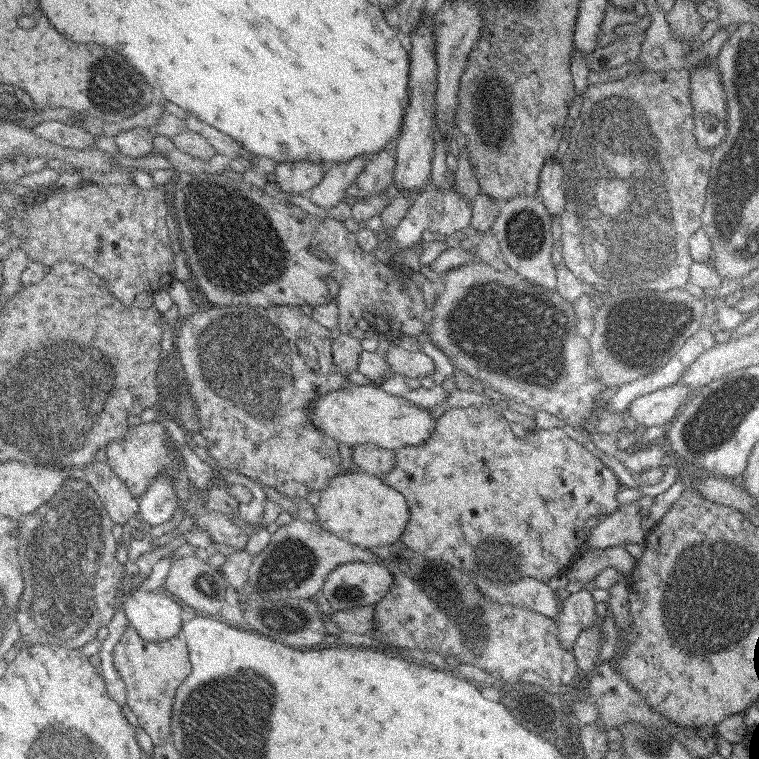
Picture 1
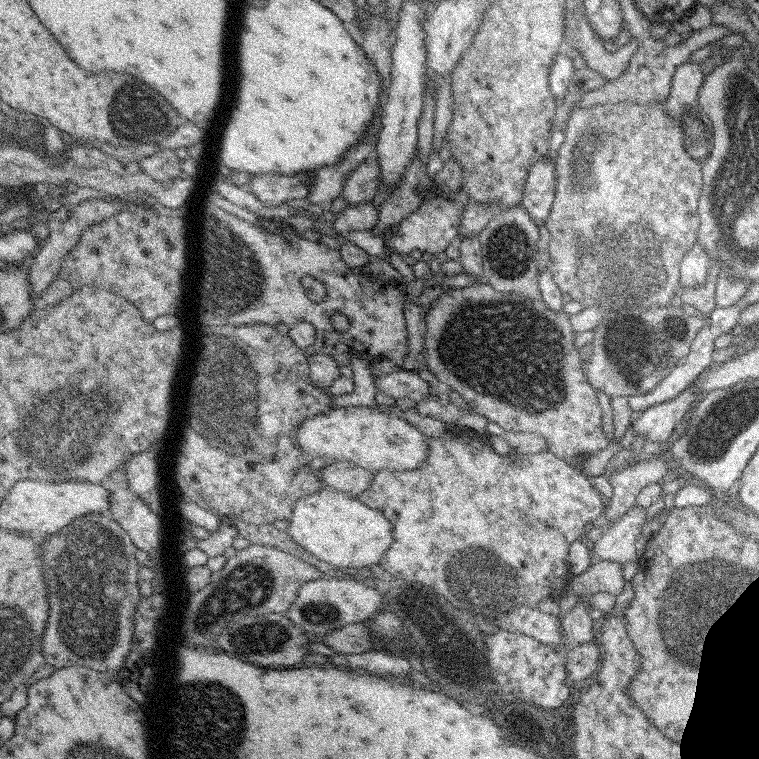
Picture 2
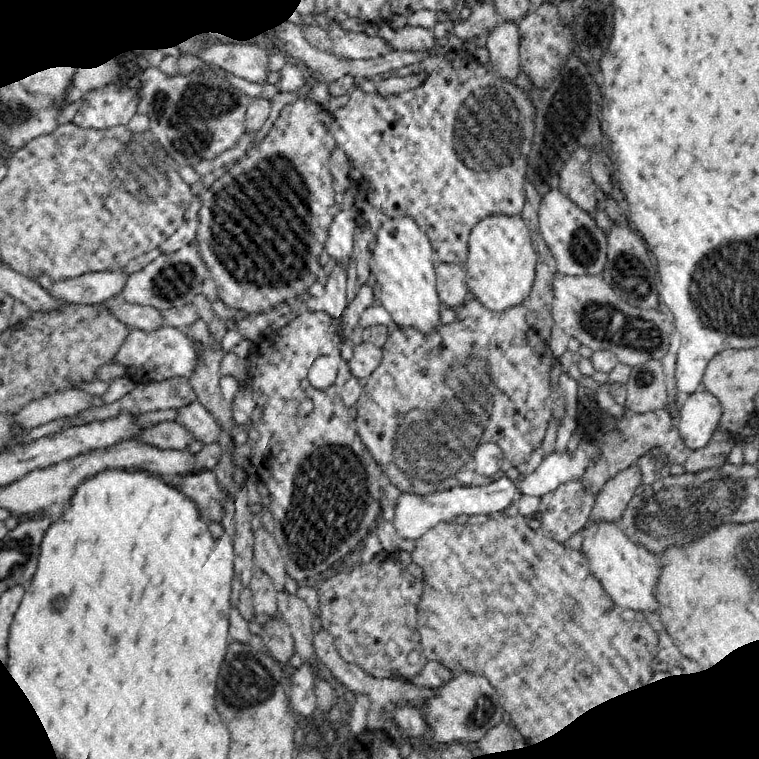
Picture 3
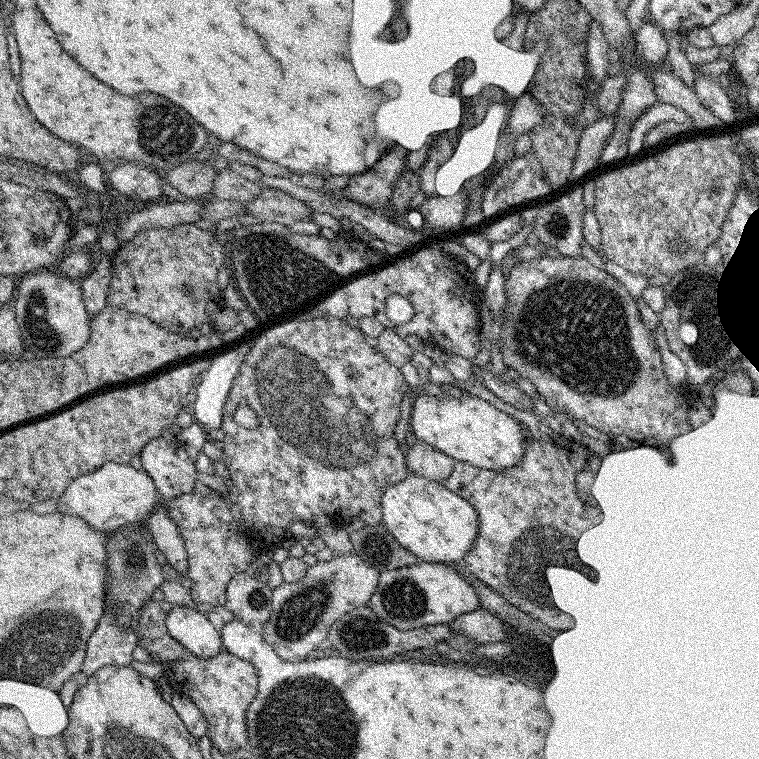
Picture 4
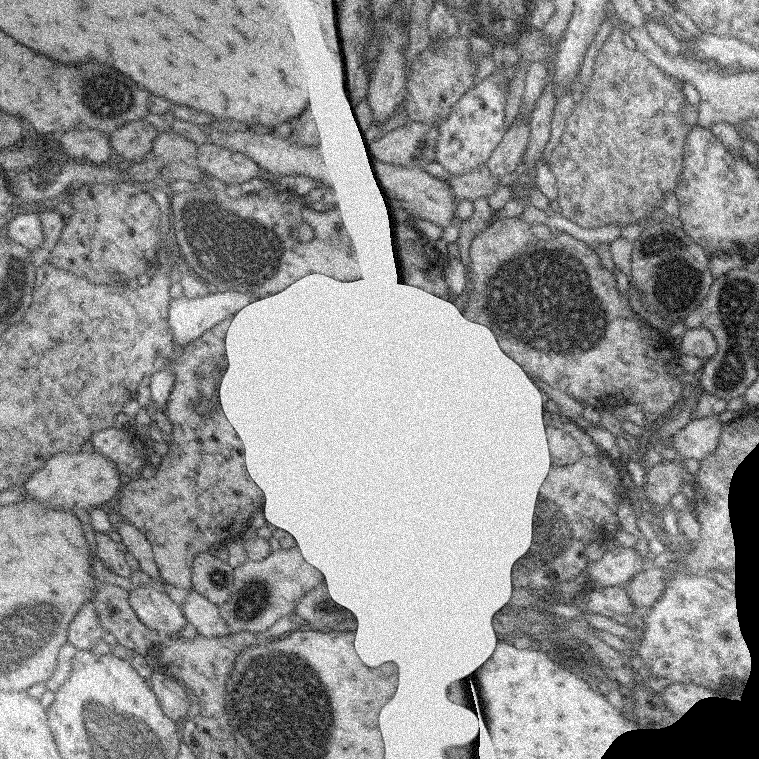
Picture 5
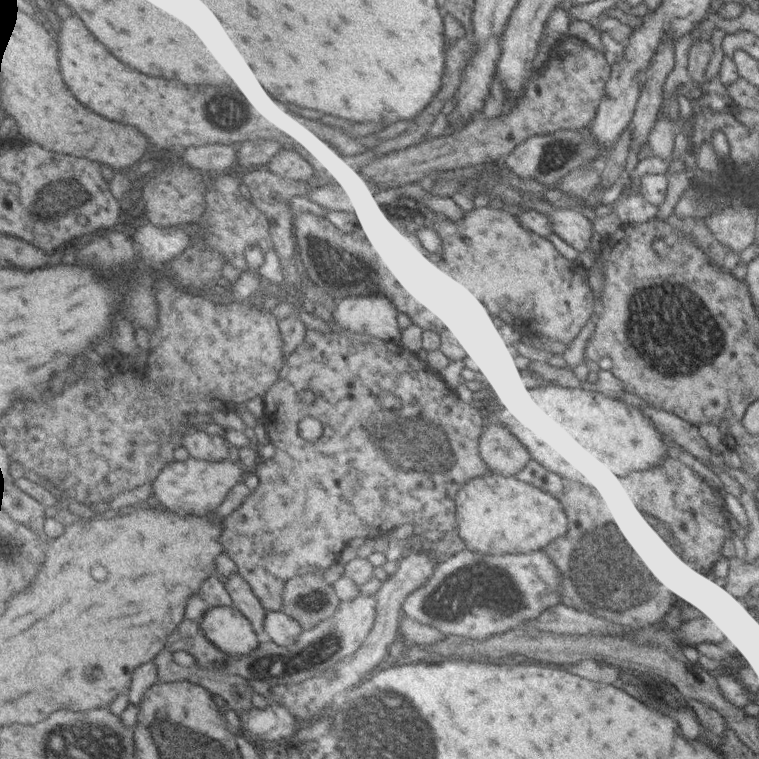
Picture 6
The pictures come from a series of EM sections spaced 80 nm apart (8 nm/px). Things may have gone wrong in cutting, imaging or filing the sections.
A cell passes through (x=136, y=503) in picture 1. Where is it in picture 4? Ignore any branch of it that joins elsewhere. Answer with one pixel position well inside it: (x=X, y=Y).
(x=169, y=540)

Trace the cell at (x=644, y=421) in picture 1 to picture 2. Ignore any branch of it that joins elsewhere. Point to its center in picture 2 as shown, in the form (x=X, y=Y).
(x=656, y=424)

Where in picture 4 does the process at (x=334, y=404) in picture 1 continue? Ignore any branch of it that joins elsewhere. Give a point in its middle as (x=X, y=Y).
(x=469, y=430)

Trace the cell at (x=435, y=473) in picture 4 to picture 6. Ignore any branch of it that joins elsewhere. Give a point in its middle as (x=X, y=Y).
(x=504, y=453)

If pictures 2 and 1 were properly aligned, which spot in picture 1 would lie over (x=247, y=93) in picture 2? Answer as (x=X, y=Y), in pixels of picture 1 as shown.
(x=285, y=74)

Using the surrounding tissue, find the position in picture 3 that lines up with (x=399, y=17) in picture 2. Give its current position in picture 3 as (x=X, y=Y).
(x=17, y=482)

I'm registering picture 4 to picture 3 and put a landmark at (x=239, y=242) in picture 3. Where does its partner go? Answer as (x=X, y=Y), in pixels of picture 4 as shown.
(x=565, y=304)

